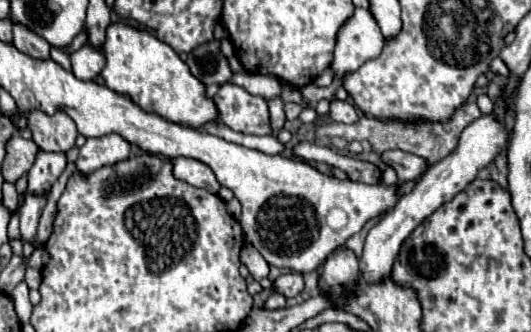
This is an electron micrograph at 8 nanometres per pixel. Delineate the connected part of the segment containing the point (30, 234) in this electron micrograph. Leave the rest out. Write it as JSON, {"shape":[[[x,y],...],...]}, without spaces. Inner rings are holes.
{"shape":[[[26,193],[26,199],[20,207],[20,233],[22,241],[32,241],[36,237],[36,227],[38,219],[42,215],[42,209],[48,201],[48,195],[36,195],[36,193]]]}

